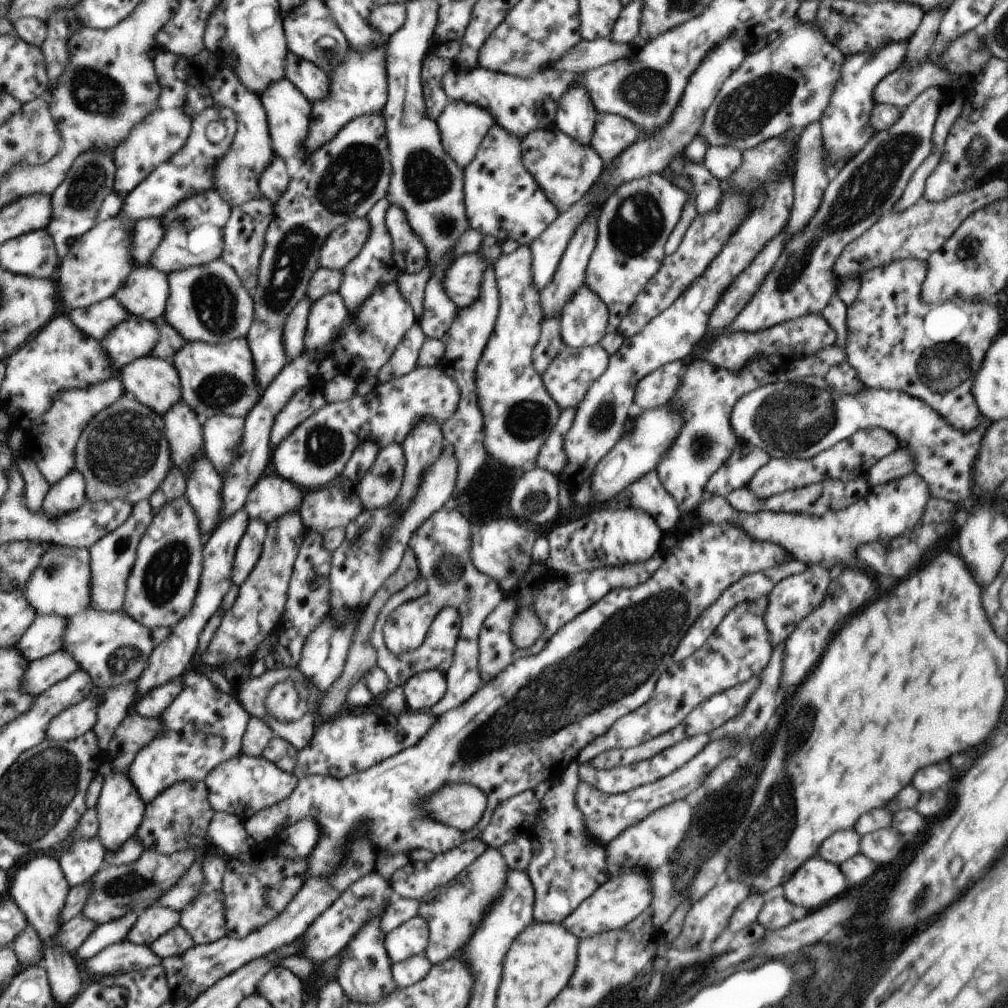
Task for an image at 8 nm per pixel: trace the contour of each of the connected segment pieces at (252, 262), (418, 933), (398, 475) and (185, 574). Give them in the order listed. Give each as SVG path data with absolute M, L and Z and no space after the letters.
M258 196L249 203L232 206L232 216L223 231L225 250L222 258L234 268L250 293L255 292L259 281L259 260L264 250L265 234L272 221L273 204L267 198Z
M416 915L392 932L386 933L383 945L393 963L424 955L429 945L429 926L420 915Z
M399 444L381 448L374 464L357 484L356 494L364 511L388 507L398 496L405 473L405 456Z
M185 497L169 502L142 535L127 578L123 610L149 629L176 627L194 608L204 574L202 534L196 510Z

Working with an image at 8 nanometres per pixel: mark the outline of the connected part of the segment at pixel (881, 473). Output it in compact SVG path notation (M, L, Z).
M896 449L894 452L877 460L866 475L869 486L879 485L892 479L902 478L913 470L913 455L907 449Z

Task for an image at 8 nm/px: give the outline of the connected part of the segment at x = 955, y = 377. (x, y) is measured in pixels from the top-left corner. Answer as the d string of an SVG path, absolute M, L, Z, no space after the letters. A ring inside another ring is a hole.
M892 259L889 263L882 264L881 267L876 267L867 270L861 276L861 287L857 297L854 299L853 305L847 307L847 362L850 363L854 370L858 373L858 378L865 384L867 388L886 389L889 391L897 390L908 393L913 397L923 400L928 406L931 406L940 416L943 416L954 428L969 431L976 428L985 421L979 408L977 407L972 387L979 368L982 366L982 361L985 359L986 351L990 345L998 337L1000 332L1000 316L998 310L994 306L990 306L988 302L980 302L980 304L972 304L968 300L950 300L944 304L925 303L921 299L921 286L927 275L927 261L922 259Z

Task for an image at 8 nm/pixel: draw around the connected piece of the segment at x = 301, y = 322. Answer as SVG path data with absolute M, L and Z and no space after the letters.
M308 297L300 299L286 319L283 330L283 343L287 354L287 362L294 360L305 350L305 334L312 301Z

